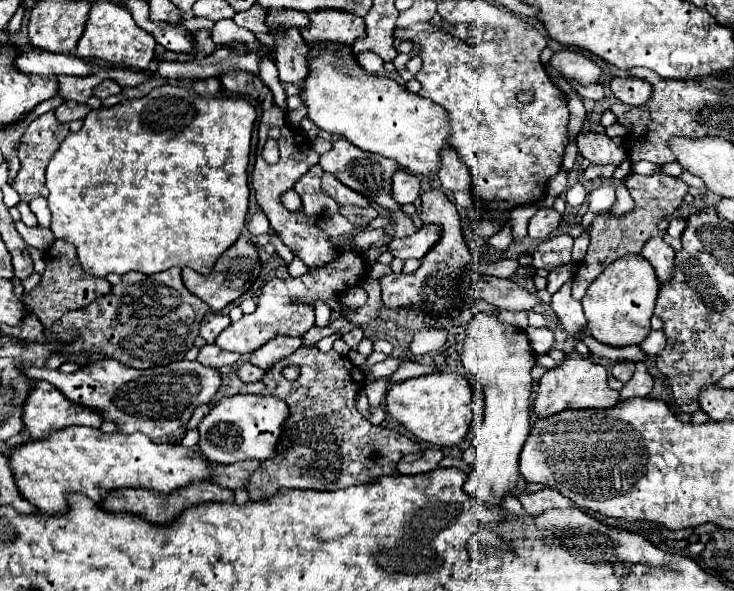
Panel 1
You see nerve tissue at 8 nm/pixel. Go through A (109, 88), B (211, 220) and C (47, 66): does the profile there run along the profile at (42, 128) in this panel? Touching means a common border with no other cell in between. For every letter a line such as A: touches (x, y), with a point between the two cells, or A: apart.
A: apart
B: touches (49, 160)
C: apart

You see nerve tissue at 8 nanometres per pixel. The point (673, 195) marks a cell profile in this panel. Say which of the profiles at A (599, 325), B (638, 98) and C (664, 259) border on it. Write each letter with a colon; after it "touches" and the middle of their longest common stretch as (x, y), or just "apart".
A: touches (597, 276)
B: apart
C: touches (647, 240)

